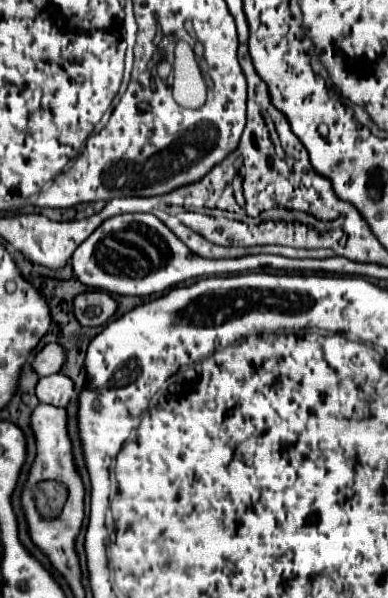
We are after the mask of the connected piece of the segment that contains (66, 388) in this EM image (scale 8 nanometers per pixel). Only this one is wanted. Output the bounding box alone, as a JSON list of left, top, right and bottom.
[35,373,73,407]

